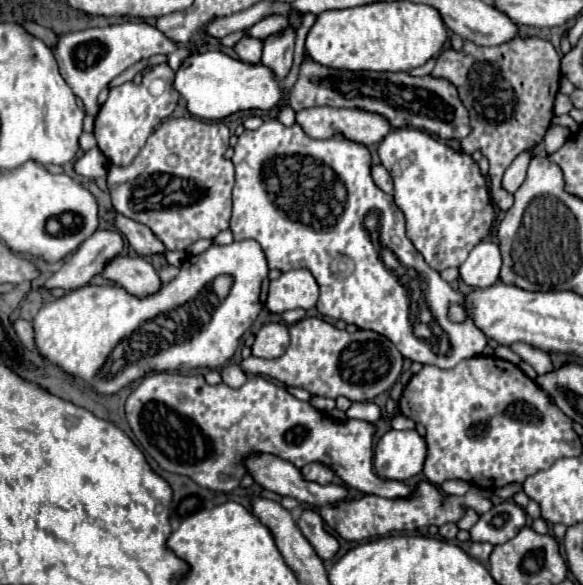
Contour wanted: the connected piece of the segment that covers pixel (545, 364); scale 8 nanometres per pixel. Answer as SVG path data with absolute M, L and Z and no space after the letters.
M514 342L514 344L510 344L510 348L512 348L522 360L526 360L528 364L532 364L538 374L546 374L546 372L552 370L552 362L550 362L550 358L548 358L546 352L534 348L534 346L526 344L526 342Z

